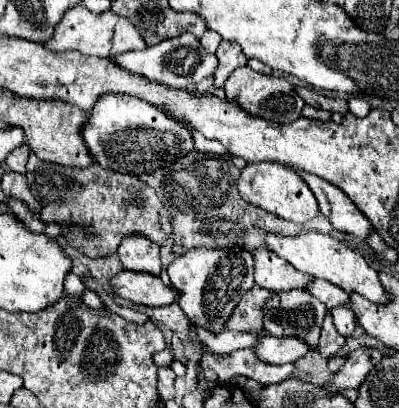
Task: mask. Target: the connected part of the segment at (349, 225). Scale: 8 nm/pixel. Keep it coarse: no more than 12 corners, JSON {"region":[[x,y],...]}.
{"region":[[296,167],[334,229],[364,241],[372,225],[336,185]]}

